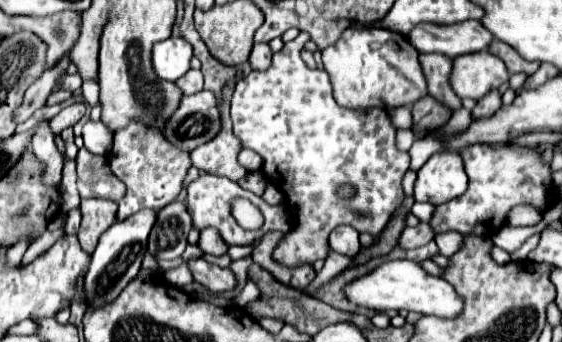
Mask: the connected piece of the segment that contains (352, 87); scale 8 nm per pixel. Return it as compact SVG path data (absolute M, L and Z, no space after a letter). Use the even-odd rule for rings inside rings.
M366 28L366 30L344 30L340 40L334 46L328 46L322 50L322 62L324 70L330 74L334 98L340 106L346 108L398 108L398 106L412 106L416 100L428 94L426 80L418 62L418 50L410 44L410 40L402 34L394 32L394 44L392 44L392 32L386 28Z

